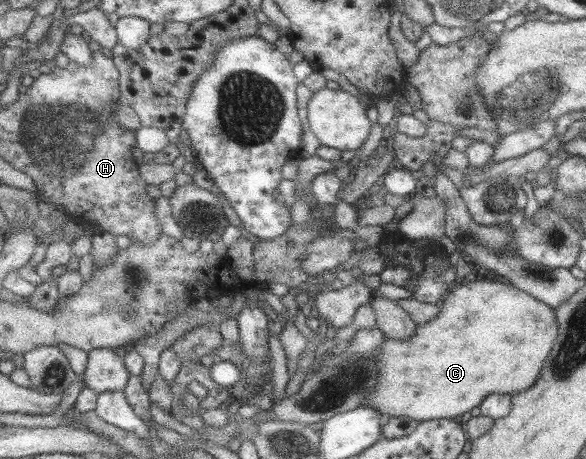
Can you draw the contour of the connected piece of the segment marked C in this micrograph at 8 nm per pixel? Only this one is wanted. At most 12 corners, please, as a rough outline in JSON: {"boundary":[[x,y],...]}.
{"boundary":[[461,281],[377,348],[361,406],[458,420],[533,387],[559,327],[506,281]]}

